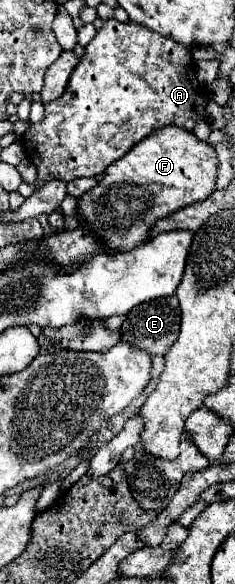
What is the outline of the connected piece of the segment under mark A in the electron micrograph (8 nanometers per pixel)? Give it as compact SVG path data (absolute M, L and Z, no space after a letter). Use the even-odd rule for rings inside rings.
M116 19L106 21L104 27L98 29L96 37L86 45L86 55L74 69L64 95L46 103L46 117L40 123L34 123L22 135L22 147L38 171L36 185L40 187L52 179L62 179L68 183L78 177L98 177L108 165L124 157L136 143L166 125L178 125L192 131L196 121L208 117L208 95L208 87L200 85L196 79L194 61L188 47L164 35L156 35L144 25L120 23Z

